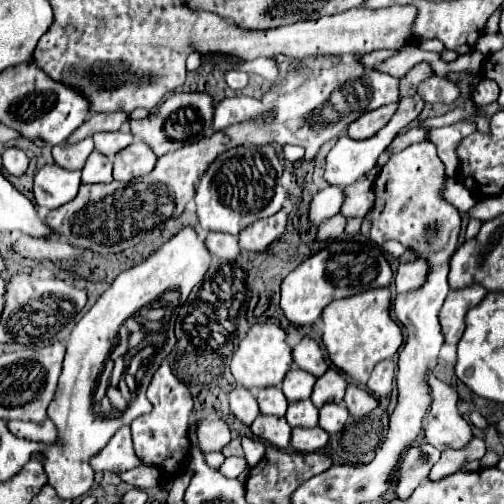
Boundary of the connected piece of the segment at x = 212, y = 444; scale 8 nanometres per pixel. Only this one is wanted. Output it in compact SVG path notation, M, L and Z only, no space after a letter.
M205 419L197 427L197 449L203 453L221 451L231 439L235 431L223 419Z

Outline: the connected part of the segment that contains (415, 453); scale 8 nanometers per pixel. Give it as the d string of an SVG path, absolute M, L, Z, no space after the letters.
M423 445L423 447L411 447L401 463L399 463L399 471L397 471L397 495L401 499L411 497L411 493L417 489L417 485L421 481L427 479L431 467L439 461L439 451L433 445Z

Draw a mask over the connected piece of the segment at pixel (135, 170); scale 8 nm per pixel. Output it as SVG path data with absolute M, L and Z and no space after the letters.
M133 141L129 147L119 151L113 161L113 177L117 181L129 181L141 175L147 175L155 167L155 153L147 143L143 141Z

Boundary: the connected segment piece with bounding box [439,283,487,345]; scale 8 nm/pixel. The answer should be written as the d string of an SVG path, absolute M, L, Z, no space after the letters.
M473 283L465 289L455 289L449 291L441 311L439 311L439 323L441 323L441 333L445 337L445 343L459 343L463 331L465 331L465 313L479 305L483 297L487 295L487 289L479 283Z

